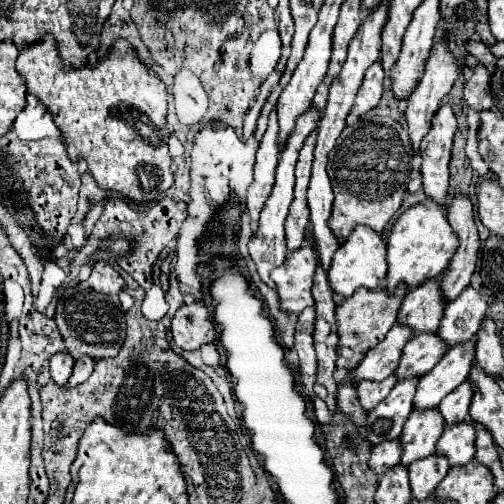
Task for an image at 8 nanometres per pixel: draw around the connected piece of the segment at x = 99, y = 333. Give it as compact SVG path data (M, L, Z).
M98 260L92 266L92 274L88 280L76 284L74 288L66 288L58 300L56 306L56 324L58 330L64 338L64 344L68 348L68 354L72 358L78 358L74 362L74 372L68 380L68 386L74 388L78 384L82 384L94 370L94 358L108 358L108 356L116 356L118 350L122 348L122 342L126 338L126 322L124 322L124 312L120 308L120 300L118 294L124 288L124 280L122 276L106 262L106 260Z

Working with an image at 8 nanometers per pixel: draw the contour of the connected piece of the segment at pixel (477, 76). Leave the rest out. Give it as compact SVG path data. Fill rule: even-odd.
M478 64L472 76L466 80L464 100L470 108L476 108L478 112L488 110L494 104L494 96L490 90L490 72L484 68L484 64Z

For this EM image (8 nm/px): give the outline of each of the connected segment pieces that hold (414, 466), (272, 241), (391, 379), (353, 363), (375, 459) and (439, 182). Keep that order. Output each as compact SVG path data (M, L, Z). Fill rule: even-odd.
M426 456L408 466L410 472L410 488L414 498L428 498L440 484L440 480L448 474L450 464L446 456Z
M308 108L304 114L302 114L302 120L298 120L298 130L294 130L294 136L290 136L290 140L286 142L286 148L282 150L280 154L280 162L278 162L278 168L276 168L276 184L272 188L272 194L270 198L266 200L266 208L262 210L262 216L260 216L260 224L258 224L258 232L254 234L254 238L250 240L248 248L250 248L250 256L258 268L258 274L260 278L270 286L274 288L274 280L270 278L270 272L280 266L288 254L288 248L286 248L286 236L284 236L284 222L286 222L286 216L288 216L288 208L292 204L292 192L294 192L294 164L298 160L298 150L302 148L306 136L316 128L320 120L320 112L314 112L314 108Z
M394 374L388 376L386 380L382 380L382 382L372 382L372 380L360 382L360 384L358 384L358 398L360 398L360 404L362 404L366 410L374 408L378 402L382 402L382 400L390 394L390 390L394 388L396 382L398 382L398 380L396 380Z
M404 282L398 284L394 294L388 294L386 288L374 290L374 292L366 290L366 288L358 288L350 298L346 298L336 308L336 326L338 326L338 338L340 338L338 360L336 360L338 368L354 370L362 362L362 356L366 356L366 352L370 348L374 348L374 344L384 340L386 332L392 328L392 324L398 318L398 310L402 306L406 292L408 292L408 288Z
M400 438L396 440L384 440L380 444L376 444L372 448L372 456L370 456L370 468L378 474L384 474L386 468L392 468L394 464L398 464L402 458L402 444Z
M446 102L436 110L432 126L420 144L420 156L422 156L420 172L424 180L424 192L432 200L438 200L440 204L446 202L448 194L448 178L450 178L448 162L450 162L454 132L456 132L456 116L452 112L452 106Z

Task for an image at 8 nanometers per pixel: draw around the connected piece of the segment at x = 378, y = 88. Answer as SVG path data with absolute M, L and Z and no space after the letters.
M376 60L366 76L364 76L364 82L358 90L358 100L354 102L354 108L352 108L352 114L356 116L364 116L366 112L370 112L374 106L378 106L380 102L380 96L382 96L382 80L384 80L384 70L382 70L382 62Z

